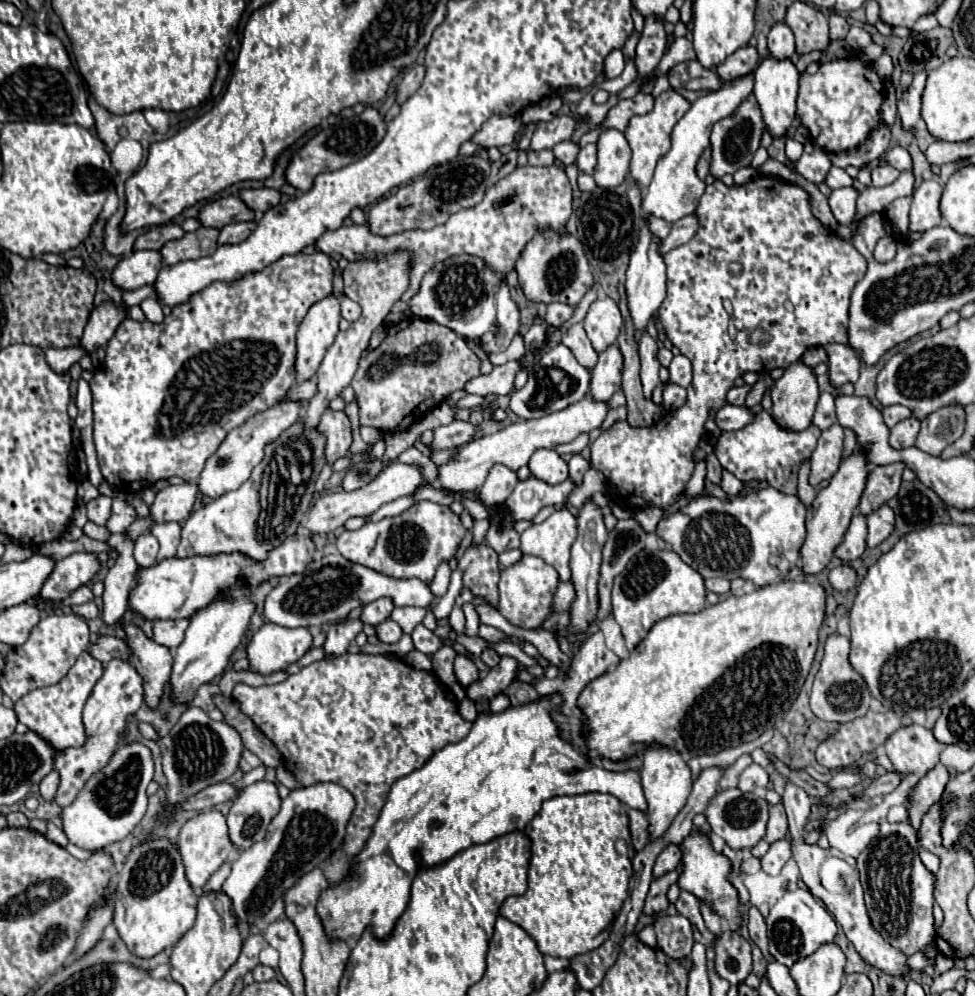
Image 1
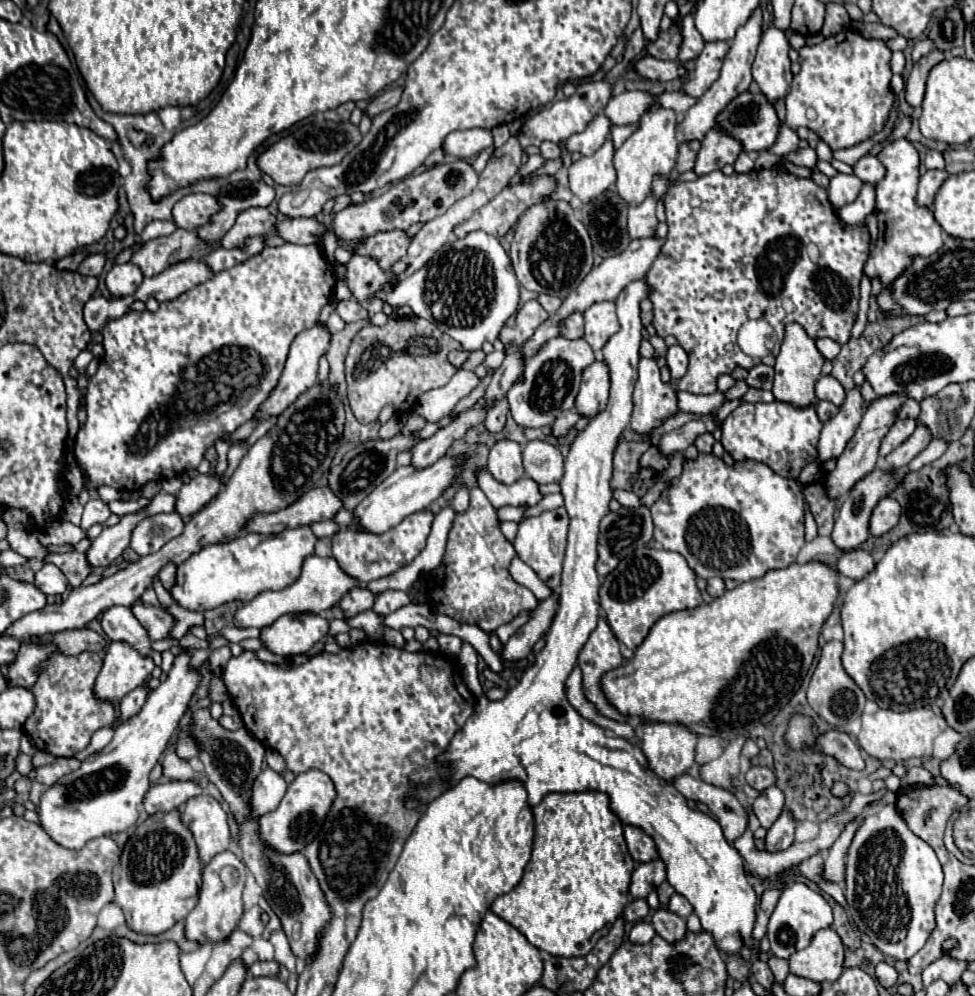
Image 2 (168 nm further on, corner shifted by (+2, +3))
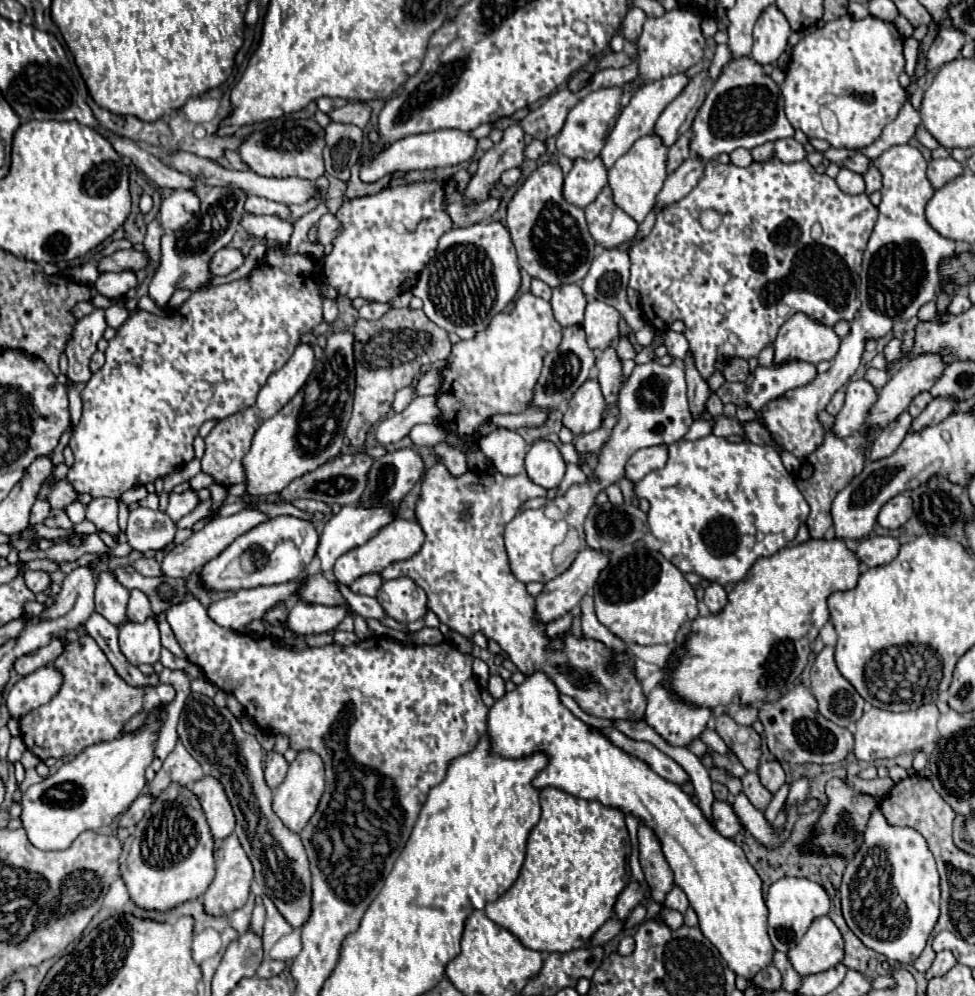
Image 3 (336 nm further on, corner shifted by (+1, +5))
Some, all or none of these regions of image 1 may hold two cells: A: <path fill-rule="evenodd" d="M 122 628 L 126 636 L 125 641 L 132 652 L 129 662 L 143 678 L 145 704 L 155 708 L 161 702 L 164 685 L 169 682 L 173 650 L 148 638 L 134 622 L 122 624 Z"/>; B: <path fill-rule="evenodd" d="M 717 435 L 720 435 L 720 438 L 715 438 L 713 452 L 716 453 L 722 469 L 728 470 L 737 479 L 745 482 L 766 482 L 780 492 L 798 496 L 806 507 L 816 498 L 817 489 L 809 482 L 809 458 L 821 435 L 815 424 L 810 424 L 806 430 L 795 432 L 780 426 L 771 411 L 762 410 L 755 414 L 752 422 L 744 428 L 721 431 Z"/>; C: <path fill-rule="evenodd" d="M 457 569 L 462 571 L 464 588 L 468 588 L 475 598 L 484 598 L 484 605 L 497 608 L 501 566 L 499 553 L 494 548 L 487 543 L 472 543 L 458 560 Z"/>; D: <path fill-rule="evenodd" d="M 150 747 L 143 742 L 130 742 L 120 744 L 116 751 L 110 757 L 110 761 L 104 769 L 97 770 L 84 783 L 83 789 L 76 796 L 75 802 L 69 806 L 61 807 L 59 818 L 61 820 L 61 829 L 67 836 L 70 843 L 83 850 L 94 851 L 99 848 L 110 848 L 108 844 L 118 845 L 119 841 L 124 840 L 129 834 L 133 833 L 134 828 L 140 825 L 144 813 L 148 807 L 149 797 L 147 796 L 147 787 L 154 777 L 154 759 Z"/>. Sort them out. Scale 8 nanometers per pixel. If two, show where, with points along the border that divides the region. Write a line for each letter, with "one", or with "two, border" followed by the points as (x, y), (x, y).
A: one
B: two, border (808, 461), (805, 460), (798, 470), (796, 494)
C: one
D: one

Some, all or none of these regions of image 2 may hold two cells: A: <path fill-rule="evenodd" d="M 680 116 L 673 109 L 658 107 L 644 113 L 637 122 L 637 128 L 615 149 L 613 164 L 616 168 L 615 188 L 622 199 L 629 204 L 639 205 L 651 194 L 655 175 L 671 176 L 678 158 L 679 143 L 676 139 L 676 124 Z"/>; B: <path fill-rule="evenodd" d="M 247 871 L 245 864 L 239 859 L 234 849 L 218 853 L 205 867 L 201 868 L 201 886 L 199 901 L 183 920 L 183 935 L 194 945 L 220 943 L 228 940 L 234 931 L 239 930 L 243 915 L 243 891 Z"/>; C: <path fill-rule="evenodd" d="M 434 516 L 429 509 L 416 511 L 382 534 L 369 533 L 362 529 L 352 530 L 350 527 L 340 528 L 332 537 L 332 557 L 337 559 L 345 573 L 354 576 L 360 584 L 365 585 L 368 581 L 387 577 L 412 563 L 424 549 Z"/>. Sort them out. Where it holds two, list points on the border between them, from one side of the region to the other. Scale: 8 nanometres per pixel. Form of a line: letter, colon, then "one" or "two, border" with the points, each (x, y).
A: one
B: one
C: one

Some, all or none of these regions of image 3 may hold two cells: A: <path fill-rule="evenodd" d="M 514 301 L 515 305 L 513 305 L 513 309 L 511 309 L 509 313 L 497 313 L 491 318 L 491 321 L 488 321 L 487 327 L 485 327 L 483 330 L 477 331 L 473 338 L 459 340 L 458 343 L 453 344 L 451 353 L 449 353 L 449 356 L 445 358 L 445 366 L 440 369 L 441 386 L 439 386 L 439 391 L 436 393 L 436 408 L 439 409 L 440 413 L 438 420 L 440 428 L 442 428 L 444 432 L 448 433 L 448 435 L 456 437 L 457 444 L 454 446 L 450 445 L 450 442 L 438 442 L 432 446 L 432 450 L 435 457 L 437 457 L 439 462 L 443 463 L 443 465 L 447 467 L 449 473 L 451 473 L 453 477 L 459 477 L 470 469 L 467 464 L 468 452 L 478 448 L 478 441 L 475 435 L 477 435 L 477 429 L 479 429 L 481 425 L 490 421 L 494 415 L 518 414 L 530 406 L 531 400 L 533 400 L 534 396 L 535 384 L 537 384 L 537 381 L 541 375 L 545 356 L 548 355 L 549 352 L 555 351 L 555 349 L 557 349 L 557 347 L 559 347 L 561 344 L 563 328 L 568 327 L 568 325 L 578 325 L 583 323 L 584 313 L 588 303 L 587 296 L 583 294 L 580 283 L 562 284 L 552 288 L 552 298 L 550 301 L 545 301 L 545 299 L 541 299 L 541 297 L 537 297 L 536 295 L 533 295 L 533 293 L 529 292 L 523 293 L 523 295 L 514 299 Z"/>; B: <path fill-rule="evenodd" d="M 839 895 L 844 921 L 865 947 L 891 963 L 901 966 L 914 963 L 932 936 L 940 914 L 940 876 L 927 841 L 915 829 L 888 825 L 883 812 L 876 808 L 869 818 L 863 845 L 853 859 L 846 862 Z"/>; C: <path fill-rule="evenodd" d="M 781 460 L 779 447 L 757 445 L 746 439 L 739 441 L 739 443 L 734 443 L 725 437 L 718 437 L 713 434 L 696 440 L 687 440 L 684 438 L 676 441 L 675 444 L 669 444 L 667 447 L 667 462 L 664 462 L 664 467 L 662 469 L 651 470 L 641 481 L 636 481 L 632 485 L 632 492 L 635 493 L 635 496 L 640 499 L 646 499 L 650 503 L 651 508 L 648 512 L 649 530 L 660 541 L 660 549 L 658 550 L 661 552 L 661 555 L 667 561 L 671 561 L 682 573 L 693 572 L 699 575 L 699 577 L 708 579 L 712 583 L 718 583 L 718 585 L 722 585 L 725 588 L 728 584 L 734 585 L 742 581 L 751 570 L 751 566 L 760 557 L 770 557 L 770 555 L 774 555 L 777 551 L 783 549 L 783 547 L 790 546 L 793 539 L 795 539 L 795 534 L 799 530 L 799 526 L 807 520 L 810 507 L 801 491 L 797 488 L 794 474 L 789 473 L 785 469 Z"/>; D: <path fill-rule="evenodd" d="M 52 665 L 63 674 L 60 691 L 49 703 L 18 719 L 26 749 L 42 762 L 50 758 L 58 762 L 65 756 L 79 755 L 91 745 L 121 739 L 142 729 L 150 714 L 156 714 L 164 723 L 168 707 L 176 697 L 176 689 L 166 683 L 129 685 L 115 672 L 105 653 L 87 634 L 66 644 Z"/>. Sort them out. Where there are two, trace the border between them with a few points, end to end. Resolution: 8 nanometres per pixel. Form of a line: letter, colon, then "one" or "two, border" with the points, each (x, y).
A: two, border (550, 301), (553, 316), (564, 327)
B: one
C: one
D: one

